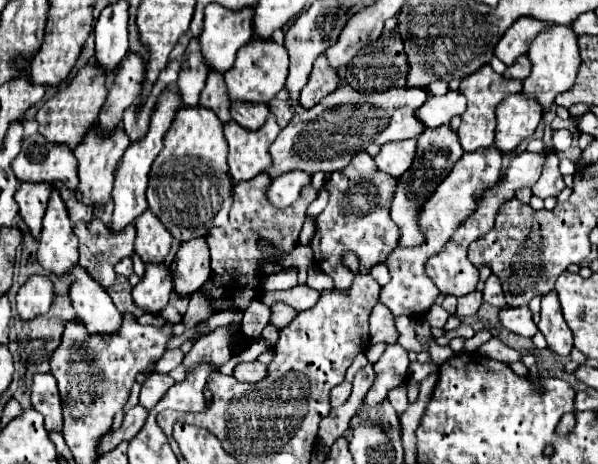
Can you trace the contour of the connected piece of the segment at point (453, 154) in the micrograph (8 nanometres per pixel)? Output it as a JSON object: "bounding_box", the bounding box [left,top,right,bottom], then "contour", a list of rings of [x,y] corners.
{"bounding_box":[390,124,464,246],"contour":[[[450,124],[438,126],[438,128],[428,128],[426,132],[422,132],[418,136],[416,158],[414,158],[410,170],[398,178],[398,188],[396,188],[396,194],[392,200],[392,210],[390,210],[392,220],[398,222],[398,226],[400,226],[400,232],[402,232],[400,244],[402,246],[418,246],[424,242],[422,230],[418,228],[420,206],[430,198],[434,188],[438,188],[438,184],[446,178],[446,174],[454,168],[454,164],[458,162],[458,158],[462,158],[462,154],[464,154],[464,150],[458,142],[456,132],[450,128]]]}

